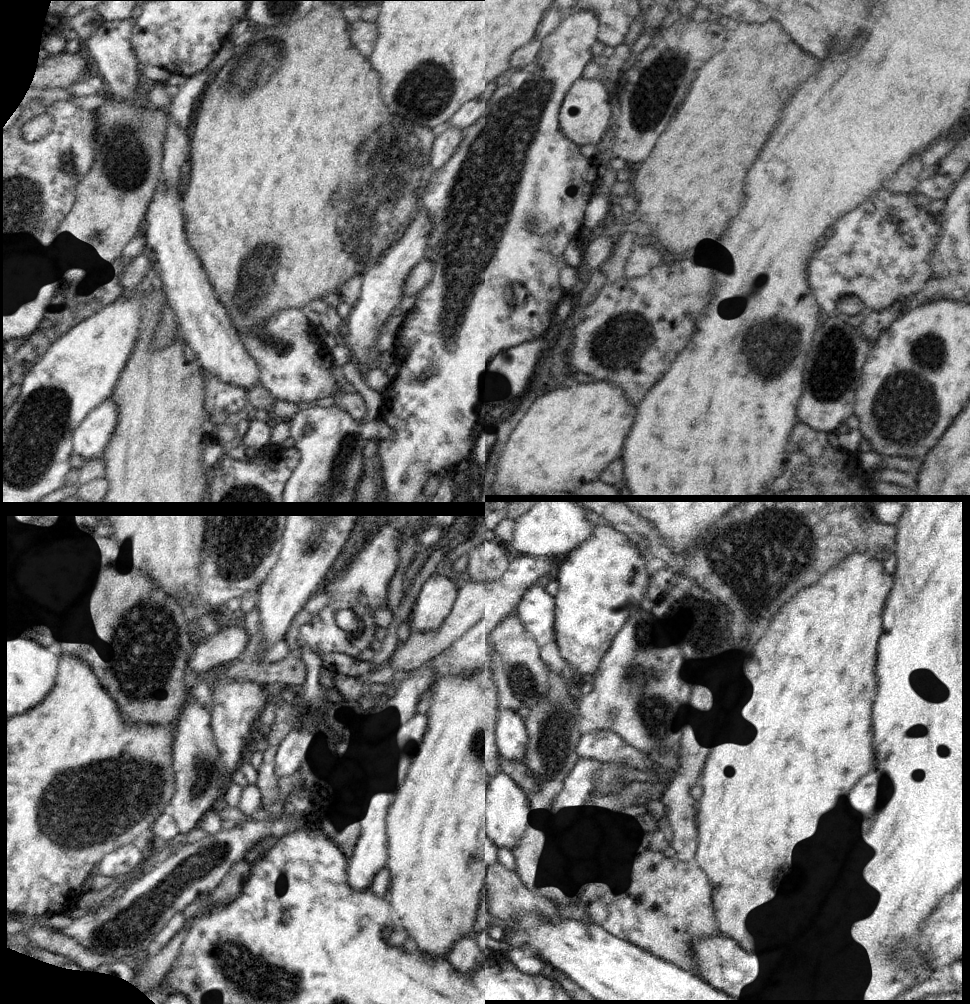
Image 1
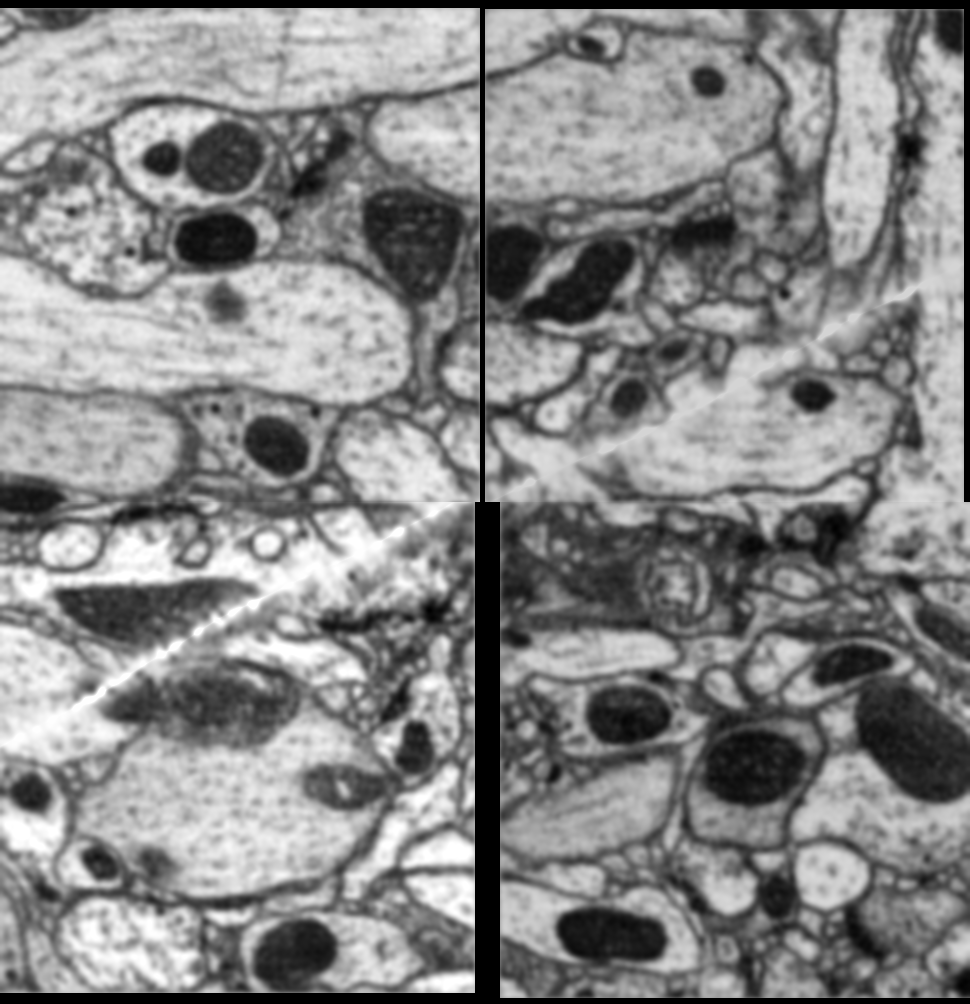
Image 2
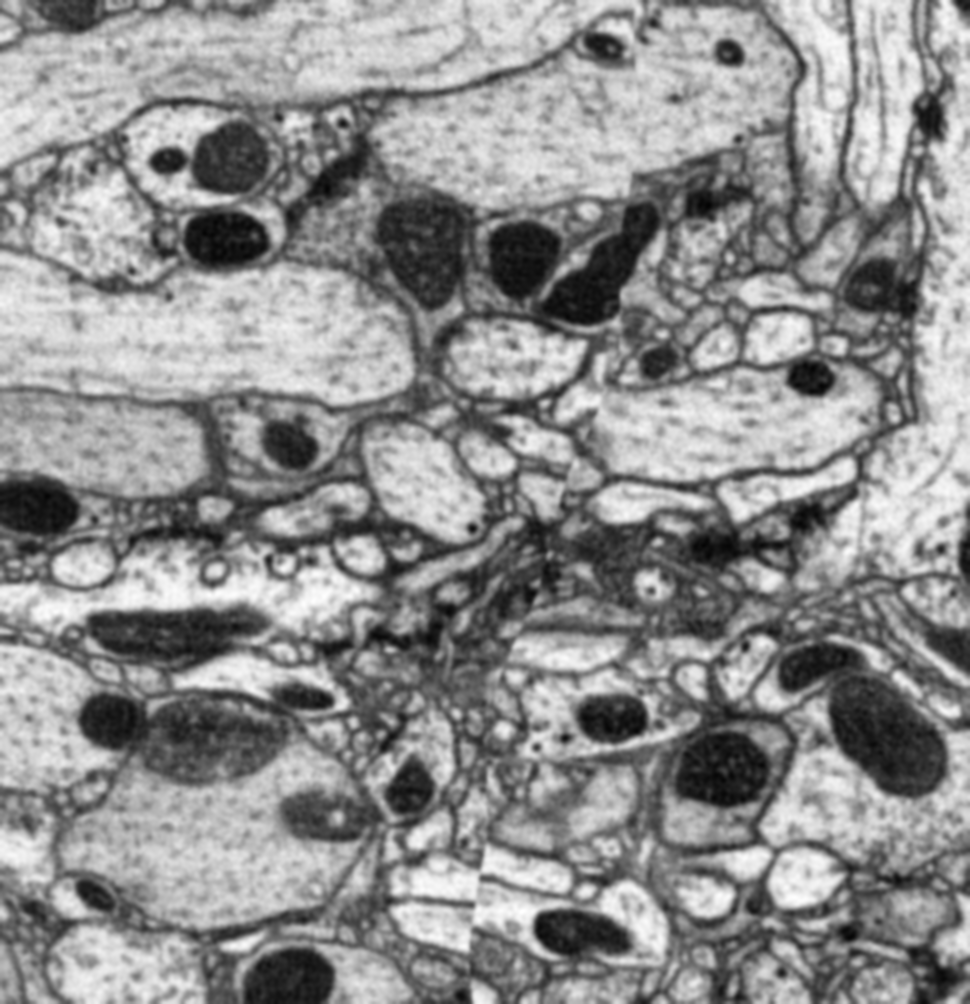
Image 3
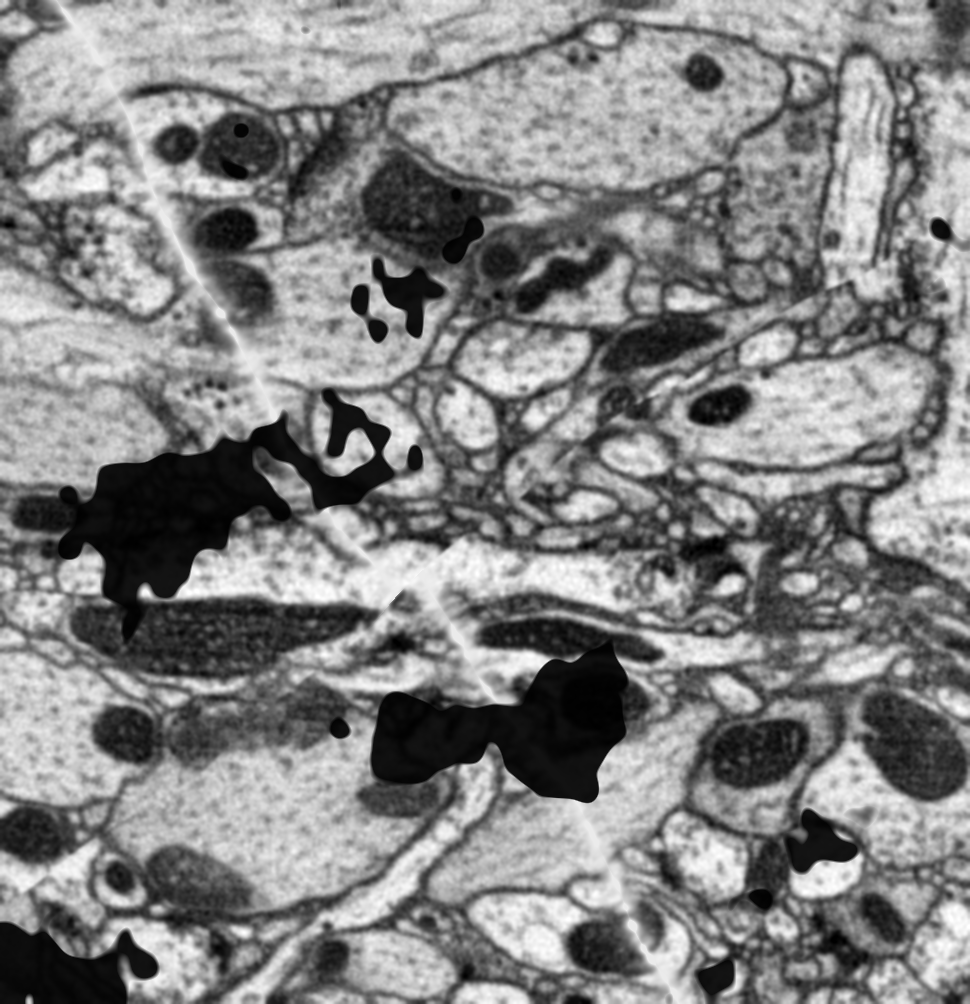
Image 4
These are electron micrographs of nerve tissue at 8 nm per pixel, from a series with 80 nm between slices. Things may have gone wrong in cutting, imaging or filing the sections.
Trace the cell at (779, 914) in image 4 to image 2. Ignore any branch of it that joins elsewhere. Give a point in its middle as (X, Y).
(793, 938)

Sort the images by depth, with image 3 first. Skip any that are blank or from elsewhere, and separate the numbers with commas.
3, 2, 1, 4

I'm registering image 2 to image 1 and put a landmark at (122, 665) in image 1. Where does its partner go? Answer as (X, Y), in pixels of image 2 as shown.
(786, 777)

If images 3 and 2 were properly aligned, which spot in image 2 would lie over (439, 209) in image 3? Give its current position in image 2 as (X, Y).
(427, 208)

